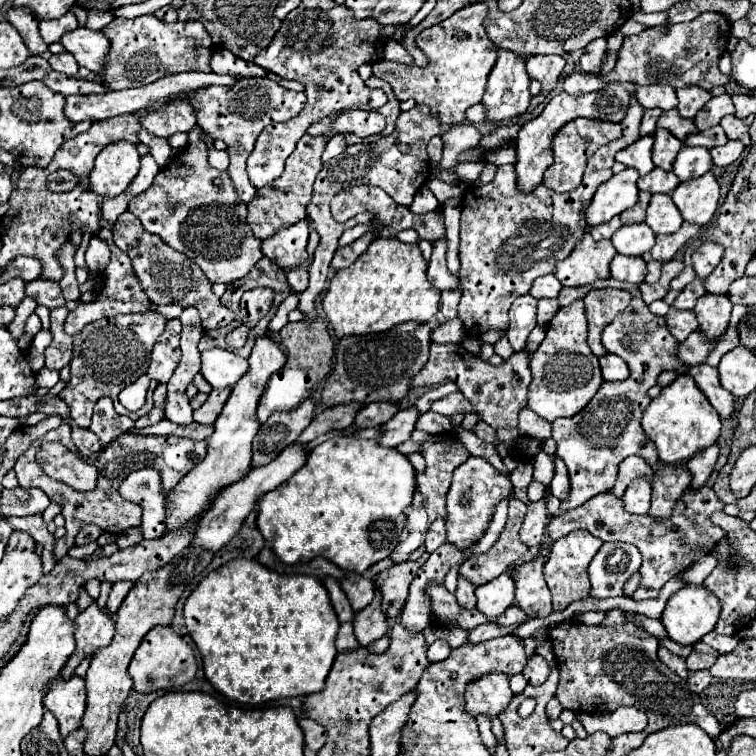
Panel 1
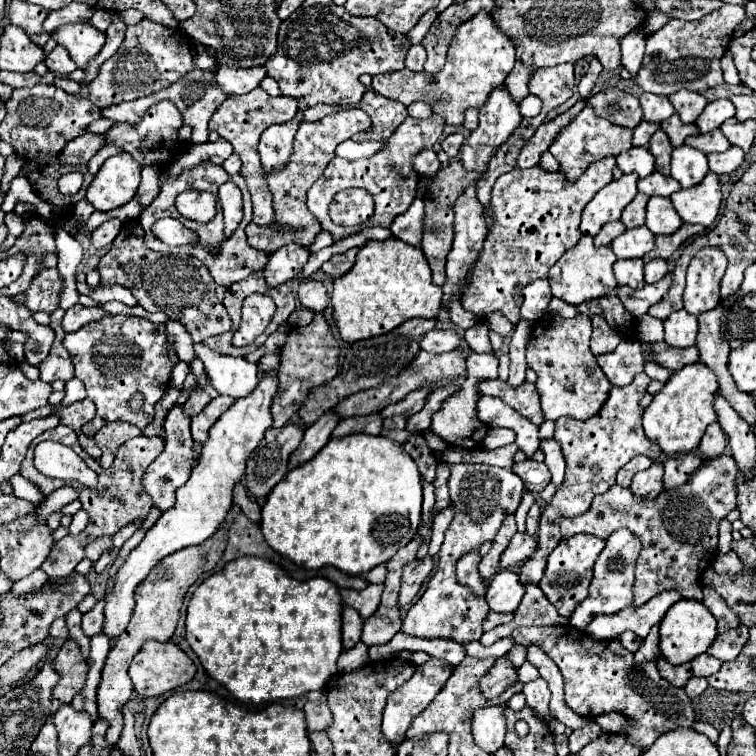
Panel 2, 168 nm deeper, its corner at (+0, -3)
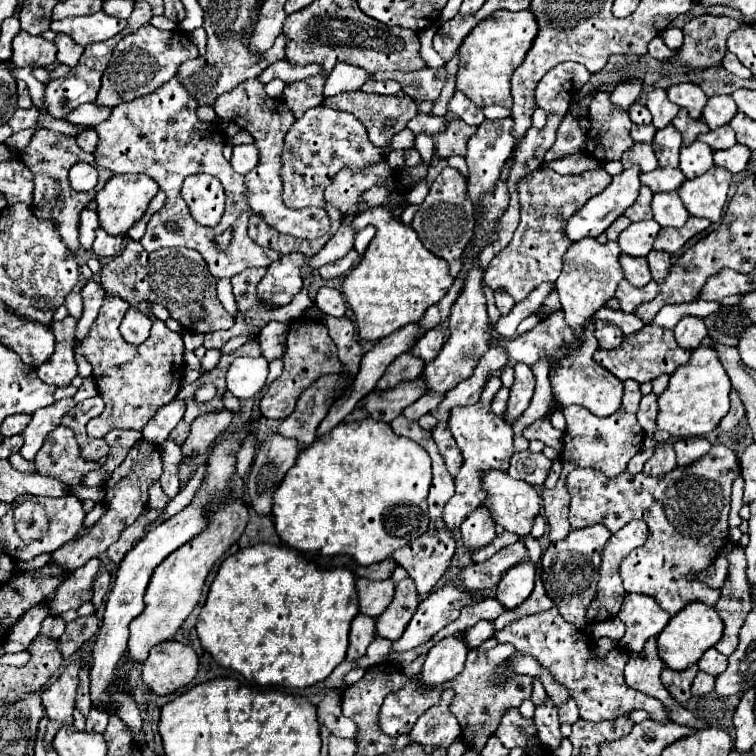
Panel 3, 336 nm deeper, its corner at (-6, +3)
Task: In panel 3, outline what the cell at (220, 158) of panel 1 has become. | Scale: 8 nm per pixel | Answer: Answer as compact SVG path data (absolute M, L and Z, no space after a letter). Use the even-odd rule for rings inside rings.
M248 144L248 146L234 146L234 154L232 154L230 164L238 174L246 174L258 164L258 160L260 160L258 148L254 144Z

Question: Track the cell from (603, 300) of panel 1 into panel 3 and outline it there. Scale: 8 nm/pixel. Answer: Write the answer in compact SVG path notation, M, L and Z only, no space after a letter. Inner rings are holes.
M596 320L596 328L594 328L594 336L598 340L598 346L602 350L612 350L612 348L618 348L618 344L622 344L624 340L624 334L620 328L608 324L608 322L602 322L602 320Z

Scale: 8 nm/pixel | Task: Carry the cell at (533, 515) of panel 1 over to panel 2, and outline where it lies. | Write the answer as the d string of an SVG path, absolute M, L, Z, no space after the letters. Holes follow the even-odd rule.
M516 532L510 546L502 554L500 568L510 568L528 560L534 554L534 550L536 550L536 538L530 536L528 532Z

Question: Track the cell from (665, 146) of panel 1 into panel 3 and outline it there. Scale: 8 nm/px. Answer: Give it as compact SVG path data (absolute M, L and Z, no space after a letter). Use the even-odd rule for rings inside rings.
M668 124L662 130L656 130L656 136L652 140L652 150L654 150L660 166L678 168L680 146L682 146L682 136L672 124Z

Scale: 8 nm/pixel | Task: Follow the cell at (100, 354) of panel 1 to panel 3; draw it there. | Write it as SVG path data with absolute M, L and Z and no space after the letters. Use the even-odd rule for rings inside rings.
M106 294L100 314L90 328L90 334L82 342L76 342L76 352L88 358L88 362L94 368L92 378L98 386L100 398L106 404L104 412L88 422L88 436L92 438L104 438L114 428L142 430L158 408L174 400L184 378L186 364L182 336L168 330L168 326L152 314L150 304L142 302L138 304L138 310L146 312L152 320L150 338L140 346L128 344L118 330L128 308L130 306L120 296Z

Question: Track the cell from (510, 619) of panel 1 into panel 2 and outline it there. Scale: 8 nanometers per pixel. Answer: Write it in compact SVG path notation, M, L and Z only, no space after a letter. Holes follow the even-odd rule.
M490 612L488 618L484 620L484 630L488 632L488 630L500 626L500 624L508 624L508 622L512 622L512 618L514 618L514 614L498 614L498 612Z

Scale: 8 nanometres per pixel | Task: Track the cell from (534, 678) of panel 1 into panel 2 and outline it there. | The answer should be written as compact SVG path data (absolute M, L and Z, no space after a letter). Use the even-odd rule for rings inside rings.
M536 678L522 688L526 696L526 704L540 716L544 722L550 722L550 712L548 712L548 702L550 702L550 690L544 678Z

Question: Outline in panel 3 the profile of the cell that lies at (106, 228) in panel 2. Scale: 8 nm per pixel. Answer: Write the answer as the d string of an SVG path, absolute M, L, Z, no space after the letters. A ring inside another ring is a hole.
M102 228L96 230L96 240L94 240L94 254L98 258L114 258L122 252L126 240L122 236L110 236Z

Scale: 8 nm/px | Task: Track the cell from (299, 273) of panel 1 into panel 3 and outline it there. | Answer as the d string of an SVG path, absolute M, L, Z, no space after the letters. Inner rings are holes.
M320 288L318 294L316 294L316 300L314 304L324 312L324 314L330 314L330 316L344 316L346 314L346 304L344 304L344 298L338 290L332 290L332 288Z

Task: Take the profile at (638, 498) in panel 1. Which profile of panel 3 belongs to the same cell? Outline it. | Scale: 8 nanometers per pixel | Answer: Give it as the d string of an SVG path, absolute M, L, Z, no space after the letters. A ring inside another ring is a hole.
M660 444L654 450L654 456L644 464L644 474L648 476L664 476L676 468L676 454L672 444Z

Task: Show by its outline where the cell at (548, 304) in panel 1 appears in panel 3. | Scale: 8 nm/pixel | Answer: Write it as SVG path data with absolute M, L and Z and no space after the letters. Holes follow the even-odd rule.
M516 364L514 372L516 372L516 380L514 380L514 386L510 388L508 410L504 416L508 424L512 424L514 420L518 420L524 414L524 410L528 408L532 394L534 394L534 376L532 376L530 366Z

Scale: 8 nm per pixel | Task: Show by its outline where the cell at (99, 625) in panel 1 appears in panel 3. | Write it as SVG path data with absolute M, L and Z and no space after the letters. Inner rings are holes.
M80 662L70 664L62 676L42 692L42 706L46 710L48 716L48 730L46 730L46 748L52 746L52 738L56 736L56 732L66 726L72 724L72 712L74 712L74 698L76 698L76 686L78 686L78 672L80 672Z

